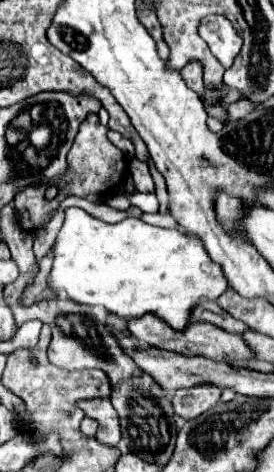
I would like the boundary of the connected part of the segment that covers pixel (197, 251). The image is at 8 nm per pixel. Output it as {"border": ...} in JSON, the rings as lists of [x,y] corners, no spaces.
{"border":[[[70,207],[70,209],[64,211],[64,225],[62,225],[62,229],[58,231],[58,237],[56,237],[56,241],[54,241],[52,253],[54,253],[54,263],[52,263],[52,271],[50,271],[50,275],[48,275],[48,287],[50,287],[56,295],[66,295],[68,299],[72,299],[72,301],[76,301],[76,303],[84,303],[84,305],[100,305],[100,307],[106,307],[110,313],[120,315],[120,317],[124,317],[124,319],[134,319],[134,317],[140,317],[140,315],[144,315],[144,313],[154,313],[156,317],[160,317],[162,321],[166,321],[172,329],[184,329],[184,327],[192,321],[192,315],[190,315],[190,313],[192,313],[192,307],[194,307],[196,303],[200,303],[202,299],[214,301],[214,299],[216,299],[218,295],[222,295],[222,293],[226,291],[226,287],[228,287],[228,281],[226,281],[226,277],[224,277],[220,265],[214,263],[214,261],[208,257],[208,253],[206,253],[206,249],[204,249],[204,245],[202,245],[202,241],[200,241],[198,237],[186,235],[186,233],[182,233],[180,229],[162,229],[162,227],[154,227],[154,225],[148,225],[148,223],[144,223],[142,219],[134,219],[134,217],[124,219],[124,221],[120,221],[120,223],[116,223],[116,225],[110,225],[110,223],[104,223],[104,221],[100,221],[100,219],[96,219],[96,217],[92,217],[92,215],[88,215],[88,213],[82,211],[82,209]]]}

